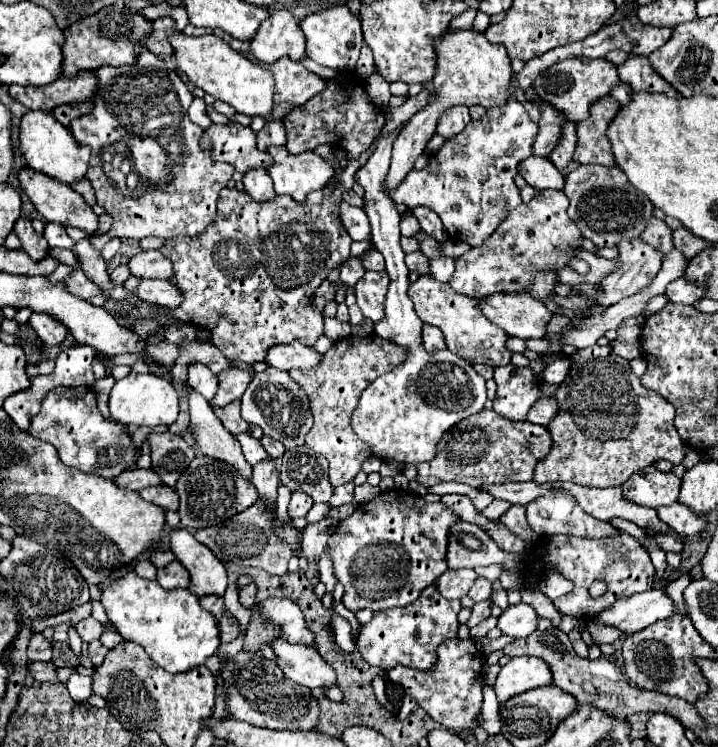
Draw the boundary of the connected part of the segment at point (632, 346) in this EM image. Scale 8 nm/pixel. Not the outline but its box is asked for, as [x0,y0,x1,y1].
[612,341,642,361]

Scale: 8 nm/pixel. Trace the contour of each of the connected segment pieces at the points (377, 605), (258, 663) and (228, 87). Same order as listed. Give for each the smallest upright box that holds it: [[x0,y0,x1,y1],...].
[[328,491,458,613],[222,651,320,731],[168,33,272,119]]

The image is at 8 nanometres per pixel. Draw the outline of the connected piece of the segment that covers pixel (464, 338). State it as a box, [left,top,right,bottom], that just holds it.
[408,275,512,367]

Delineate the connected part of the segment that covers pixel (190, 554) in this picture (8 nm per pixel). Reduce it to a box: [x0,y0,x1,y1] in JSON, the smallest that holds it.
[170,529,228,597]

